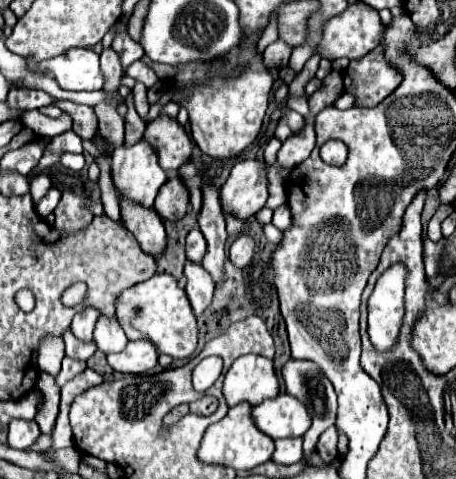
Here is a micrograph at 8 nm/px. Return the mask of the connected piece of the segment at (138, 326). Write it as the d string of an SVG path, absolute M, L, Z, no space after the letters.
M156 273L152 279L136 283L122 291L116 299L116 319L126 331L128 339L150 339L158 353L166 353L174 359L192 357L198 343L196 317L192 313L186 291L178 287L176 279L166 273Z

